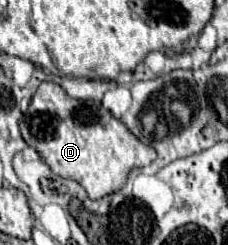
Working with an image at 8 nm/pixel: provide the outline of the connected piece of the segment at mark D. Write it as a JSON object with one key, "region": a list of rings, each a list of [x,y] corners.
{"region":[[[54,82],[38,86],[20,128],[26,144],[38,150],[50,170],[62,178],[80,182],[92,200],[120,190],[132,168],[148,166],[156,160],[156,150],[142,144],[100,102],[74,100]]]}

